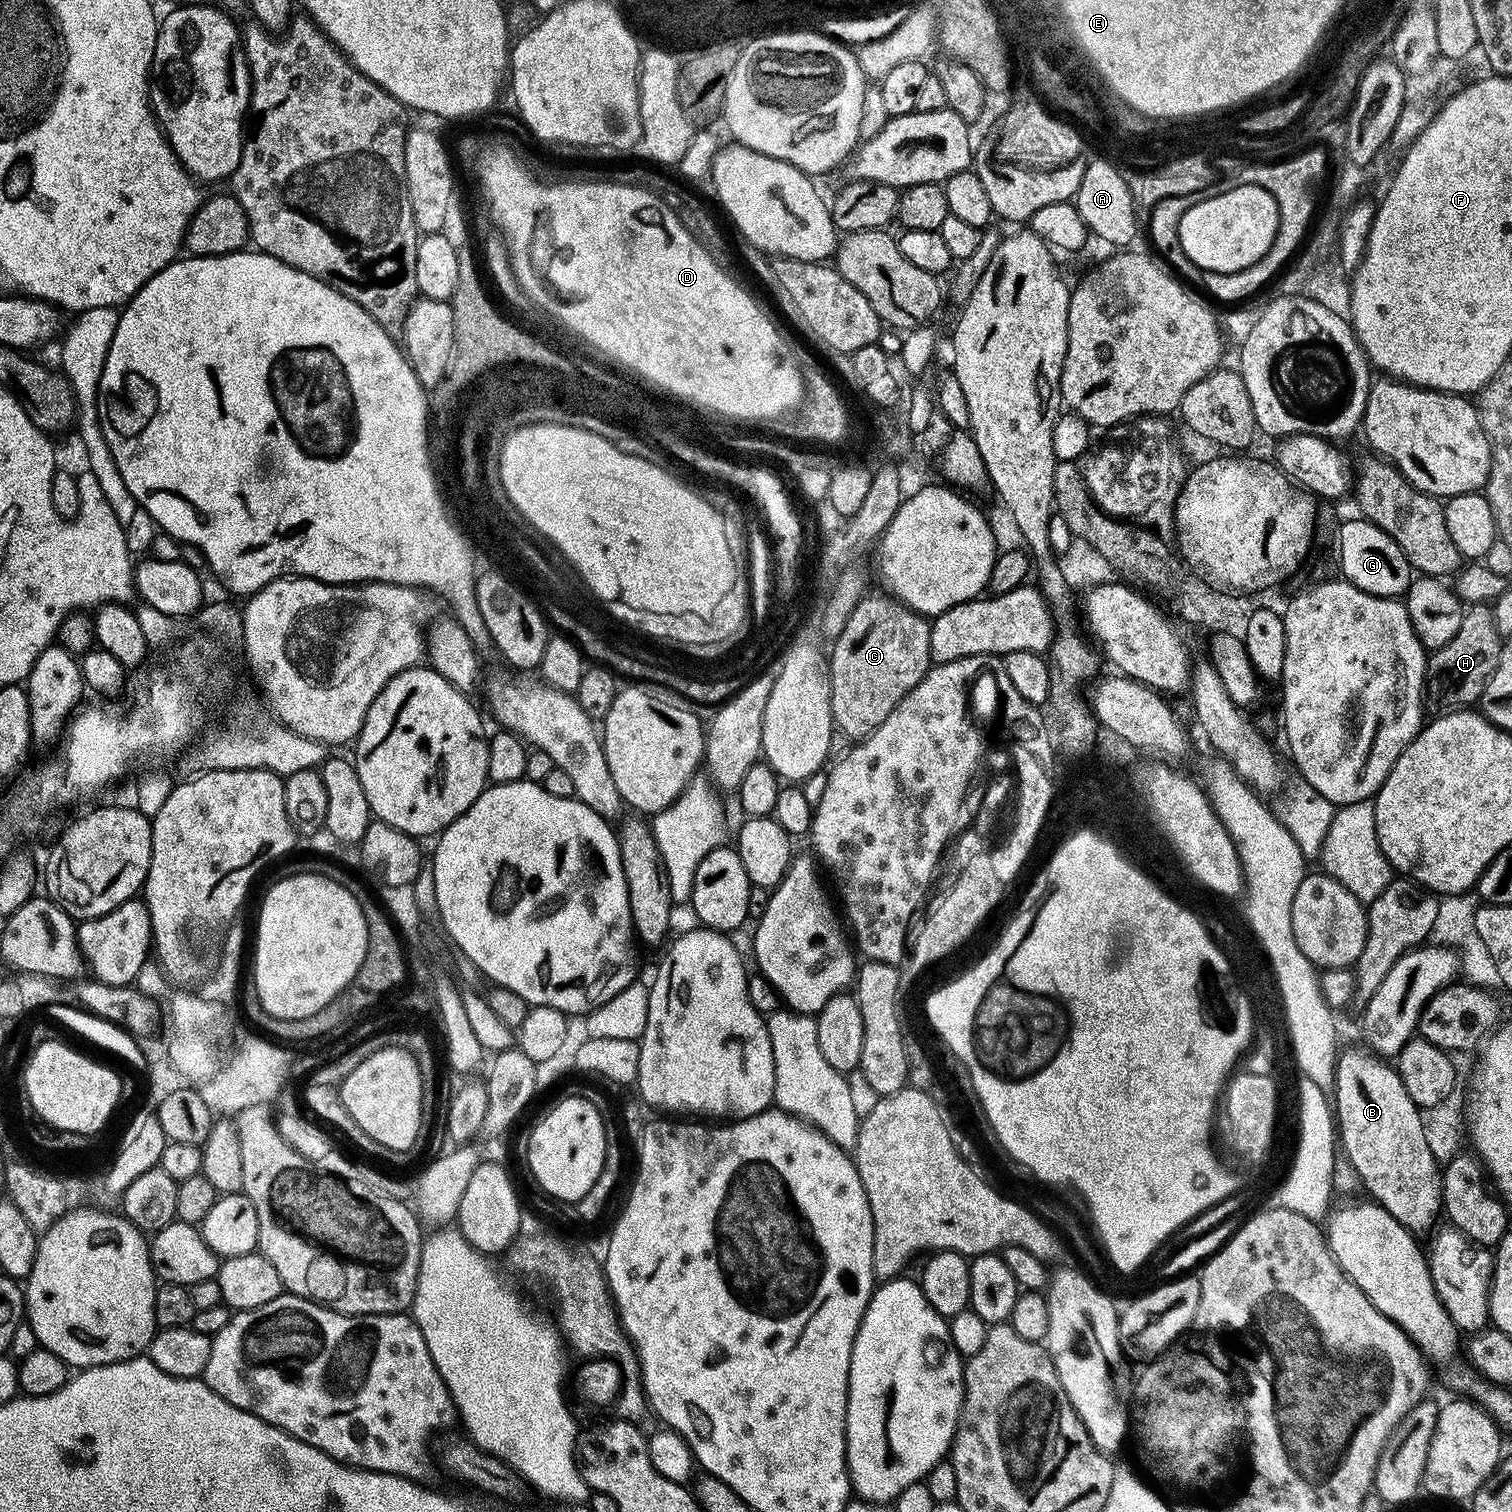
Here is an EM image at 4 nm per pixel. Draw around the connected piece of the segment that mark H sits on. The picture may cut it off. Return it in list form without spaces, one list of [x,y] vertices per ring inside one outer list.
[[[1473,604],[1465,611],[1458,634],[1428,656],[1426,696],[1440,710],[1464,710],[1475,705],[1486,690],[1488,679],[1498,666],[1502,637],[1494,626],[1494,614],[1488,604]]]

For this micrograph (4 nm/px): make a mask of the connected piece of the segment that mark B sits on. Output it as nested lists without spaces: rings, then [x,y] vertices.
[[[1367,1047],[1348,1048],[1339,1053],[1336,1057],[1336,1083],[1334,1085],[1334,1093],[1336,1092],[1336,1100],[1334,1096],[1334,1124],[1338,1129],[1338,1144],[1342,1149],[1343,1159],[1352,1163],[1356,1176],[1360,1180],[1363,1191],[1368,1191],[1373,1201],[1381,1204],[1391,1216],[1398,1218],[1398,1222],[1402,1222],[1402,1226],[1406,1226],[1408,1231],[1413,1234],[1421,1234],[1420,1232],[1431,1233],[1433,1231],[1432,1223],[1436,1219],[1441,1219],[1442,1209],[1444,1207],[1444,1177],[1442,1175],[1441,1165],[1438,1163],[1436,1153],[1430,1150],[1430,1142],[1426,1142],[1426,1134],[1424,1133],[1424,1118],[1422,1110],[1414,1102],[1414,1098],[1410,1098],[1410,1094],[1406,1094],[1406,1086],[1402,1086],[1402,1078],[1397,1074],[1395,1067],[1387,1059],[1381,1058],[1375,1052]]]

